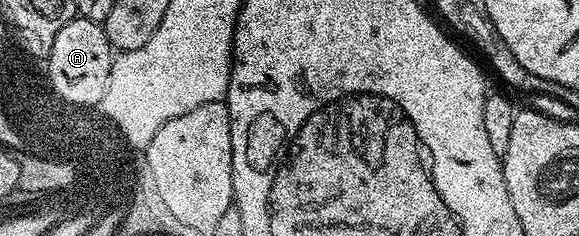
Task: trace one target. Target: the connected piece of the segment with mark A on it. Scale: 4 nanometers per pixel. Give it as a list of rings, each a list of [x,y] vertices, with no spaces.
[[[74,18],[55,34],[53,43],[48,45],[49,61],[47,73],[50,76],[50,86],[56,93],[68,97],[72,105],[97,106],[100,105],[103,94],[107,90],[107,78],[111,78],[111,66],[115,55],[114,48],[109,44],[109,39],[104,27],[95,20],[83,20]]]

